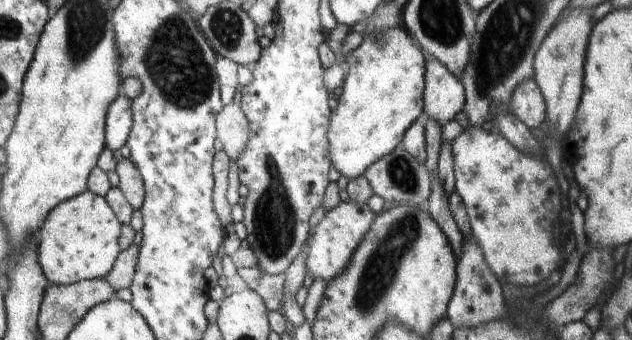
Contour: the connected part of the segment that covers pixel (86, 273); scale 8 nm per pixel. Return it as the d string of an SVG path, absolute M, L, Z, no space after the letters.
M86 190L75 198L60 202L46 216L36 239L40 267L43 268L44 275L48 275L48 281L58 285L105 278L110 273L118 255L118 237L120 237L120 222L115 210L105 197L94 195Z

